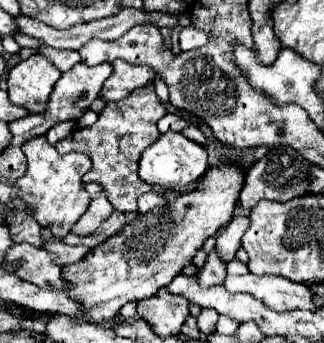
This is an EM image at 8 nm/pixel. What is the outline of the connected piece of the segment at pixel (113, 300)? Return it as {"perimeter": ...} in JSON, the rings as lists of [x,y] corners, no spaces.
{"perimeter":[[[222,164],[220,168],[210,168],[204,178],[198,182],[196,192],[188,192],[186,196],[180,196],[176,202],[160,206],[150,210],[148,214],[138,214],[134,220],[130,220],[118,234],[108,238],[106,242],[98,244],[94,252],[90,250],[86,258],[82,258],[76,264],[64,266],[64,278],[72,284],[66,292],[72,300],[80,302],[84,306],[84,314],[78,318],[78,322],[102,322],[108,318],[114,318],[120,308],[128,302],[138,302],[148,296],[152,296],[158,288],[168,286],[176,274],[182,272],[186,264],[192,262],[192,256],[198,248],[202,248],[204,240],[208,236],[214,236],[222,226],[226,226],[232,220],[234,206],[238,202],[238,192],[244,184],[244,174],[234,164]]]}

